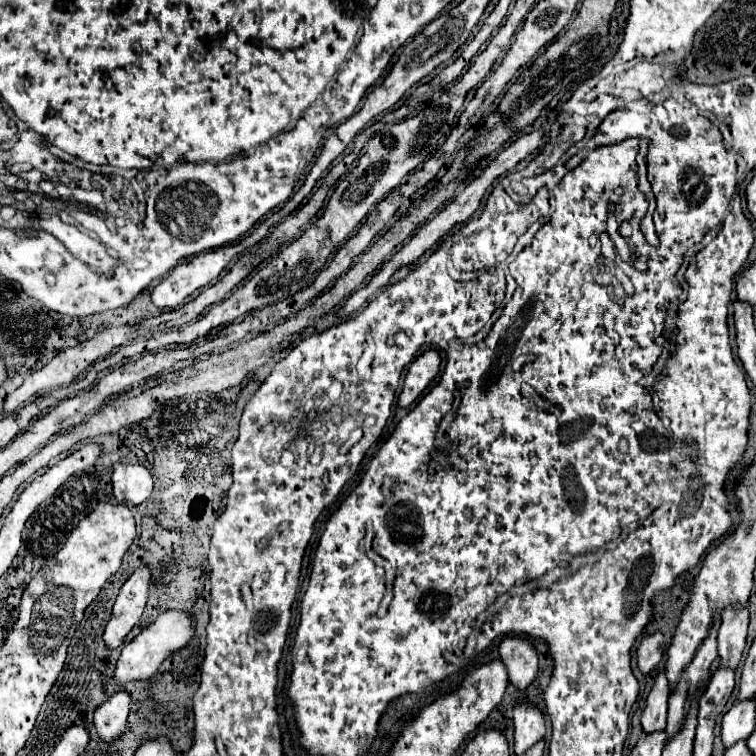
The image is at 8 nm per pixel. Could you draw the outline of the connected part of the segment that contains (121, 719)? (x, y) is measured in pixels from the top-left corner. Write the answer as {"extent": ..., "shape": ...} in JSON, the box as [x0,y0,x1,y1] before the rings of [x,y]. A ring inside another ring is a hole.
{"extent":[95,693,129,743],"shape":[[[117,693],[103,705],[95,709],[95,727],[101,741],[111,743],[123,737],[127,729],[127,715],[129,715],[129,695]]]}

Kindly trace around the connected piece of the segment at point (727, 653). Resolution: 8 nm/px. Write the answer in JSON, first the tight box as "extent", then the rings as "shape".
{"extent":[719,609,749,669],"shape":[[[727,609],[723,613],[723,621],[719,627],[719,657],[721,663],[719,667],[725,669],[737,669],[739,661],[741,661],[741,653],[745,649],[745,639],[747,639],[747,625],[749,625],[749,611],[741,611],[741,613],[733,613],[731,609]]]}

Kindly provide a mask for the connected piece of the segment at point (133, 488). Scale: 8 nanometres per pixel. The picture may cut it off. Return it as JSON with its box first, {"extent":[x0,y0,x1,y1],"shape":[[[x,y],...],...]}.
{"extent":[111,465,153,505],"shape":[[[115,465],[111,485],[117,503],[129,505],[141,505],[153,491],[151,473],[143,465]]]}

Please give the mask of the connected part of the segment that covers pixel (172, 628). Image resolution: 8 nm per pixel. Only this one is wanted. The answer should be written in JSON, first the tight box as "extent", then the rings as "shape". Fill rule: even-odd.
{"extent":[111,611,195,687],"shape":[[[165,611],[165,613],[161,613],[155,623],[145,627],[131,643],[127,643],[123,647],[123,651],[119,655],[119,661],[117,661],[117,667],[115,667],[115,673],[111,675],[111,679],[119,687],[125,687],[127,683],[133,683],[133,681],[151,679],[165,657],[169,657],[173,651],[187,645],[187,641],[195,635],[193,627],[195,627],[193,617],[183,613],[183,611]]]}

